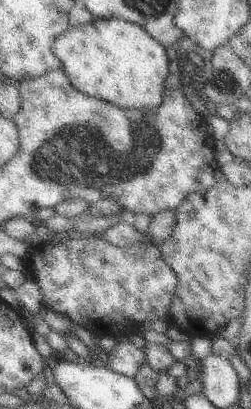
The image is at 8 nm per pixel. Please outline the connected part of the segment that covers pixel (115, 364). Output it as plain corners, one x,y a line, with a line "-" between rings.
118,341
110,353
110,368
120,375
135,378
140,368
147,363
146,346
142,349
132,342

